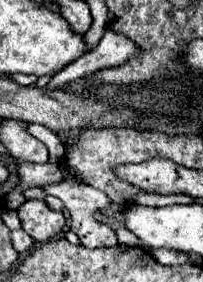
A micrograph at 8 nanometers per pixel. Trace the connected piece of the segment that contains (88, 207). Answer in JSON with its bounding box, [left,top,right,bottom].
[43,177,118,247]

